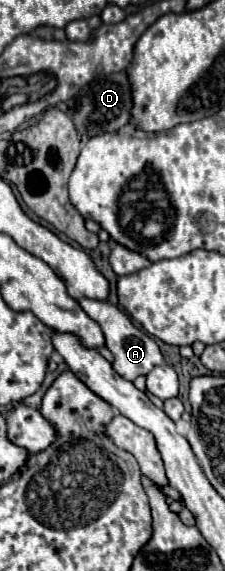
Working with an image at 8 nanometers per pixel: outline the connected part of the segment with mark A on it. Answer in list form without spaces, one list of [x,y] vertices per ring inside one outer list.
[[[81,299],[79,301],[81,309],[99,323],[99,327],[103,329],[105,341],[107,341],[107,349],[115,355],[115,363],[113,369],[127,381],[135,381],[135,377],[139,375],[147,375],[153,367],[163,365],[163,353],[159,351],[155,339],[151,335],[147,335],[145,331],[141,331],[131,319],[125,319],[125,311],[121,311],[119,307],[113,307],[107,301],[91,301],[91,299]]]

